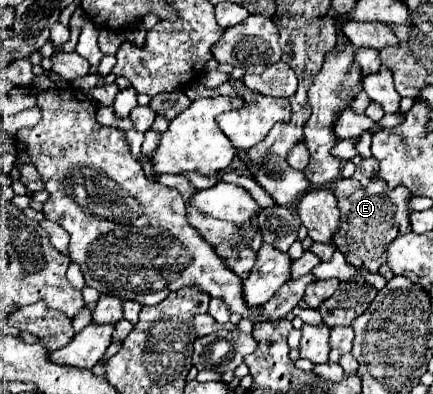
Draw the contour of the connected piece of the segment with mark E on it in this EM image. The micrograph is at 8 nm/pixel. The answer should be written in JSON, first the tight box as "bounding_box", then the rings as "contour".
{"bounding_box":[333,158,411,272],"contour":[[[373,158],[362,159],[357,164],[353,178],[339,178],[333,186],[333,192],[341,210],[341,228],[333,236],[333,246],[345,256],[349,264],[361,270],[377,272],[387,260],[389,244],[399,236],[407,234],[409,228],[409,200],[411,192],[405,186],[389,188],[378,176],[379,163]]]}

